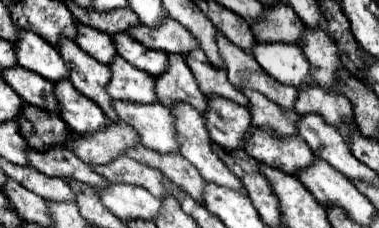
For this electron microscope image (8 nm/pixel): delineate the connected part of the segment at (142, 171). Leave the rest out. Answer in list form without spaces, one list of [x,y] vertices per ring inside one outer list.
[[[128,155],[116,157],[106,165],[92,165],[92,169],[112,183],[130,183],[144,187],[158,199],[166,195],[166,187],[162,185],[162,173],[158,173],[158,169],[142,165],[140,161],[130,159]]]

